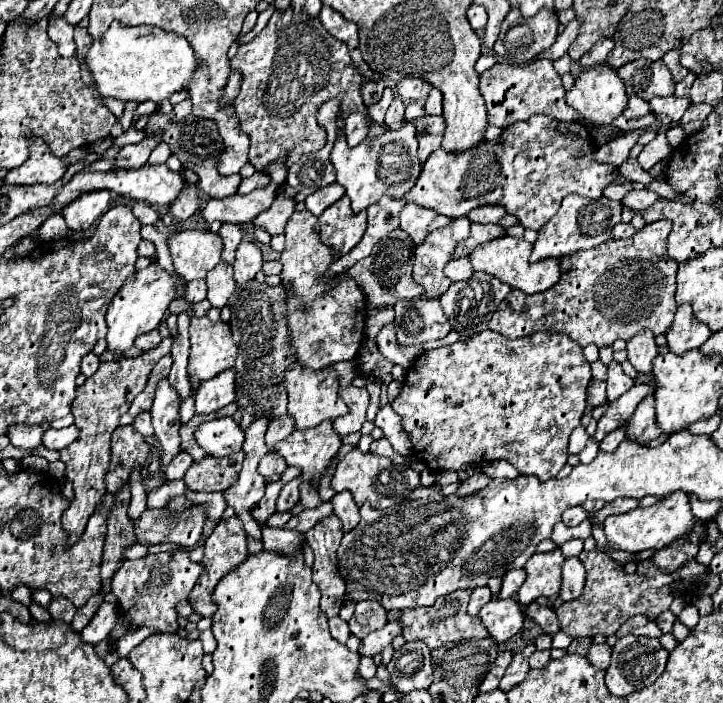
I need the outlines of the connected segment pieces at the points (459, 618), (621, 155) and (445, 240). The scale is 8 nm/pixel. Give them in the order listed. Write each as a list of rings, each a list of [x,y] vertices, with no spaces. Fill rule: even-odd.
[[[454,591],[448,593],[444,597],[440,597],[432,607],[420,607],[420,609],[412,609],[412,611],[402,611],[398,621],[400,625],[404,625],[402,637],[406,641],[414,641],[420,639],[424,641],[430,649],[438,649],[450,641],[460,641],[460,639],[482,639],[482,637],[490,637],[488,629],[484,627],[482,619],[468,615],[466,607],[470,601],[470,593],[472,591]]]
[[[634,131],[634,133],[626,135],[626,137],[614,139],[614,141],[606,143],[606,145],[598,147],[598,151],[594,153],[594,157],[596,157],[600,163],[612,163],[612,165],[618,165],[618,167],[620,167],[620,165],[628,159],[630,149],[638,143],[638,137],[640,137],[640,133]]]
[[[452,219],[446,227],[434,229],[428,239],[416,247],[414,255],[414,281],[424,287],[426,297],[442,297],[450,287],[450,279],[442,273],[444,265],[452,259],[452,251],[458,241],[470,235],[470,221]]]

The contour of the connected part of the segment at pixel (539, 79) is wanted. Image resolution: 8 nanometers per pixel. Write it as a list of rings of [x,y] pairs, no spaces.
[[[540,59],[524,67],[514,67],[508,63],[496,63],[490,71],[480,75],[480,93],[486,101],[488,123],[500,129],[528,119],[534,113],[544,113],[550,117],[566,117],[568,121],[582,121],[582,117],[566,105],[564,101],[564,85],[560,75],[552,67],[550,59]]]

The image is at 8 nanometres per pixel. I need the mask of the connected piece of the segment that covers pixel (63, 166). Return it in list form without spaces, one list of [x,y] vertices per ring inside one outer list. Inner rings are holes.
[[[36,139],[28,161],[16,169],[10,169],[4,181],[10,185],[34,185],[34,183],[52,185],[64,177],[66,169],[68,169],[66,157],[52,155],[50,147],[42,139]]]

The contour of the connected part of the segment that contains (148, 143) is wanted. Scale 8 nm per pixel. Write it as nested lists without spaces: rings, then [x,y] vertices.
[[[154,133],[150,137],[144,137],[144,141],[138,143],[138,145],[122,147],[122,151],[116,157],[118,167],[122,167],[122,169],[140,169],[142,165],[146,165],[152,149],[156,145],[160,145],[160,141],[162,141],[160,137],[162,137],[162,133]]]

